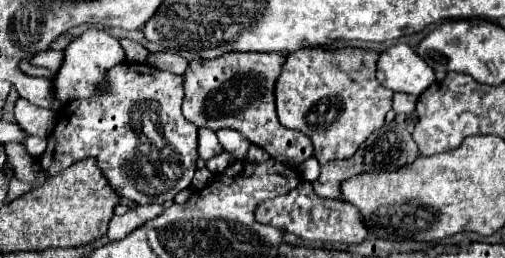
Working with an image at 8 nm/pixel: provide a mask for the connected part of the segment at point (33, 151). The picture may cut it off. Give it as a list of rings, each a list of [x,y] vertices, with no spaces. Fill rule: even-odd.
[[[28,136],[28,140],[26,140],[26,150],[28,150],[28,154],[34,156],[34,158],[36,158],[38,154],[42,154],[44,146],[46,146],[46,140],[44,140],[44,138],[32,138],[32,136]]]

